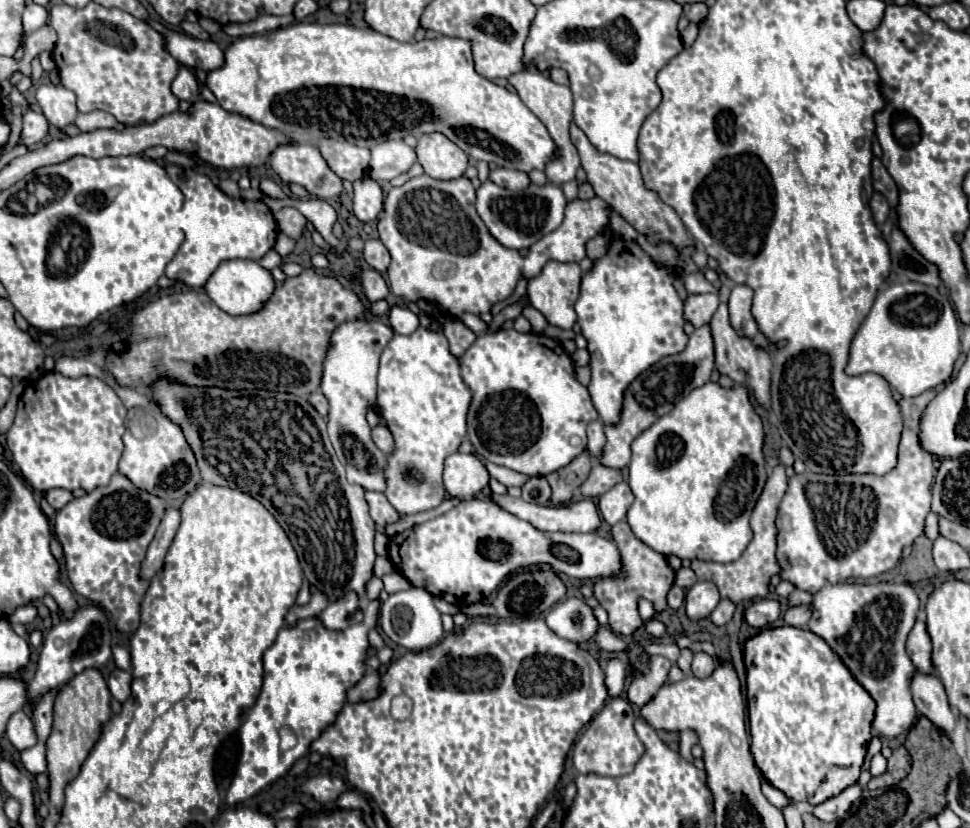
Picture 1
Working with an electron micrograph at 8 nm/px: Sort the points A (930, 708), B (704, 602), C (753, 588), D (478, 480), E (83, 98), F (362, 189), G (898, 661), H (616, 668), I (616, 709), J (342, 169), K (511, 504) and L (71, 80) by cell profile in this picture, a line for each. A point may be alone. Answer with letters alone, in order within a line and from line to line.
A
B
C
D
E L
F
G
H
I
J
K

